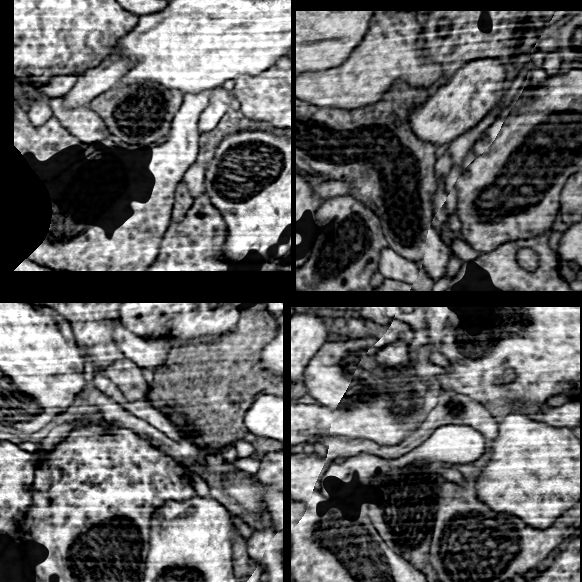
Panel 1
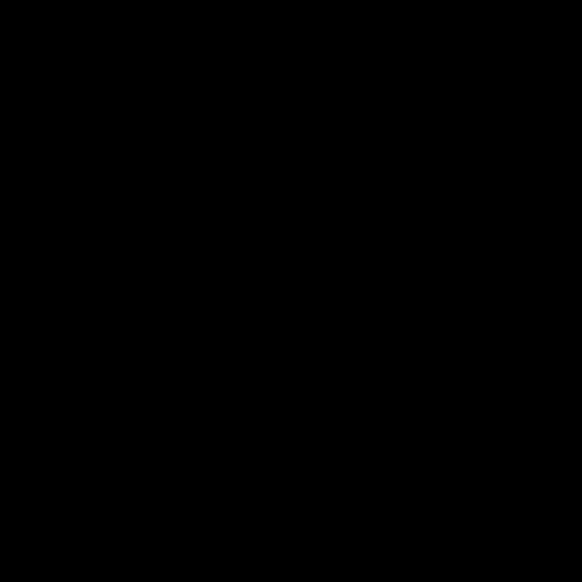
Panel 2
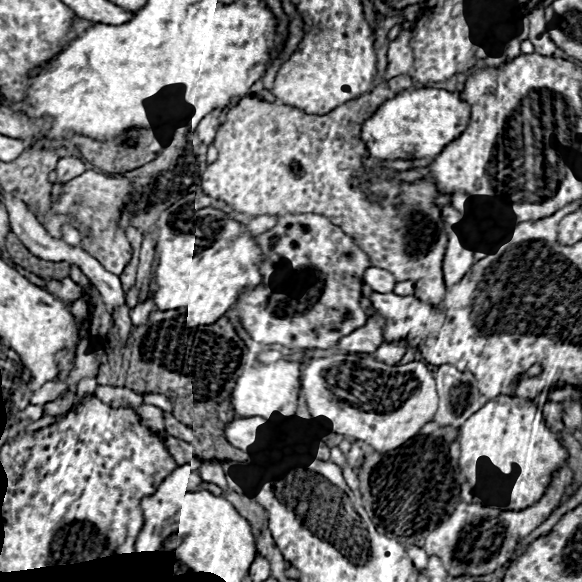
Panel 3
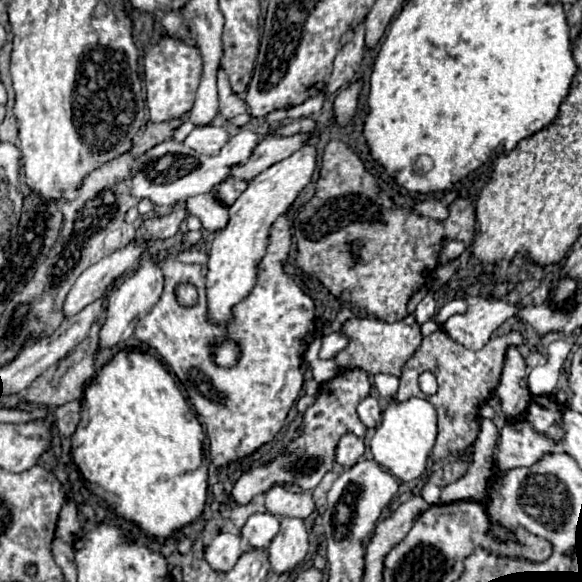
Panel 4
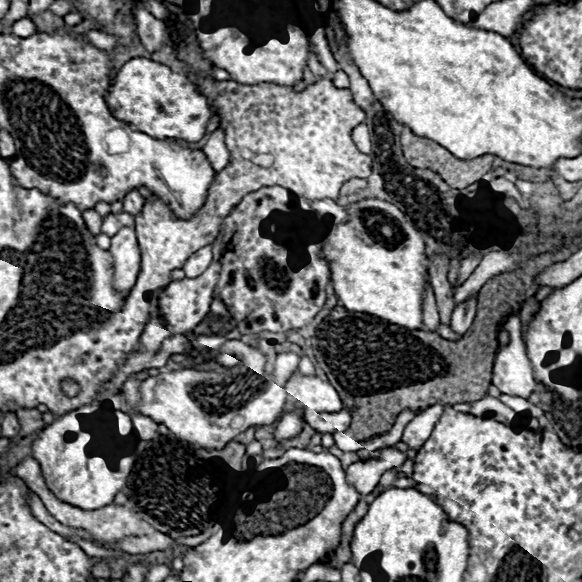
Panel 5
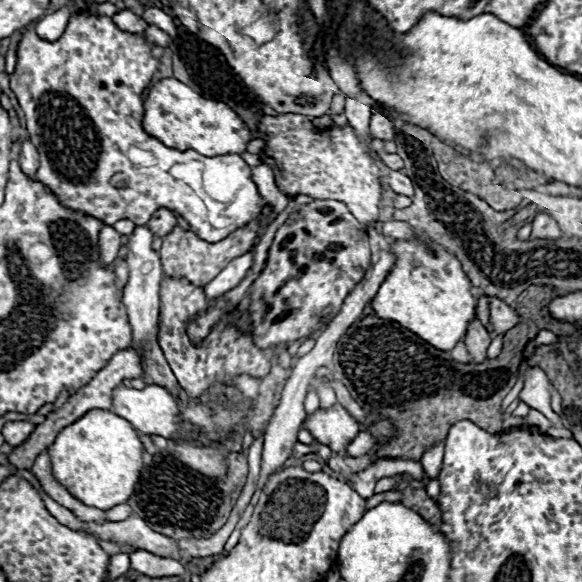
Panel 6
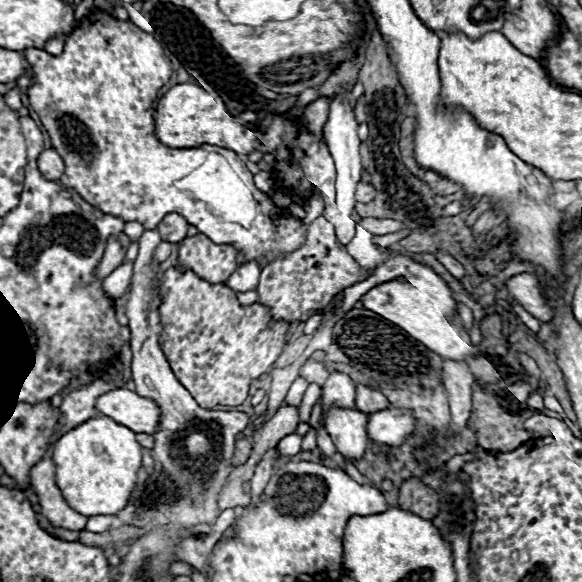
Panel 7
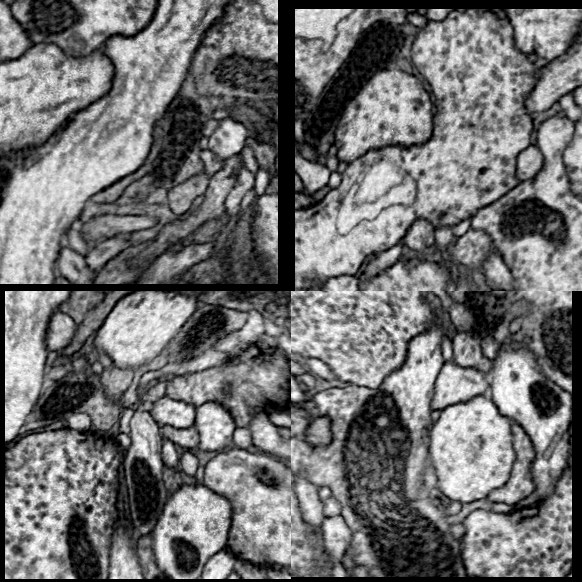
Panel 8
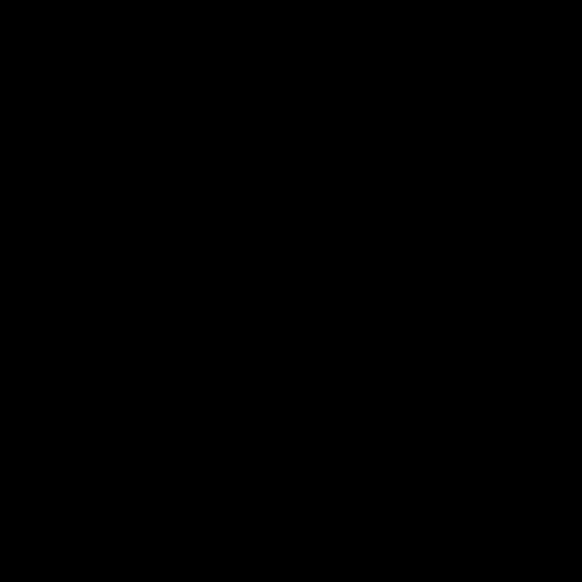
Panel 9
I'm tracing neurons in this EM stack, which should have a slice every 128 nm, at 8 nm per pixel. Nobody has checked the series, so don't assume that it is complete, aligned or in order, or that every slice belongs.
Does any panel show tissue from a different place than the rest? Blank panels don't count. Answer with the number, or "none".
4

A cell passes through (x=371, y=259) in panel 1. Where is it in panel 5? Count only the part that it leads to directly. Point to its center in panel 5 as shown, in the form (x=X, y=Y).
(x=274, y=278)

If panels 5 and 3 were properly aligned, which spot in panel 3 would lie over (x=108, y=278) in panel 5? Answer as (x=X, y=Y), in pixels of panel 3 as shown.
(x=471, y=293)

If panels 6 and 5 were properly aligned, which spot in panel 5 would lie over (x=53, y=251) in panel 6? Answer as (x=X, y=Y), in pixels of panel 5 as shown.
(x=37, y=233)

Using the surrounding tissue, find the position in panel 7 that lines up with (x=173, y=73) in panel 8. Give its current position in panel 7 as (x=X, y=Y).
(x=395, y=63)

